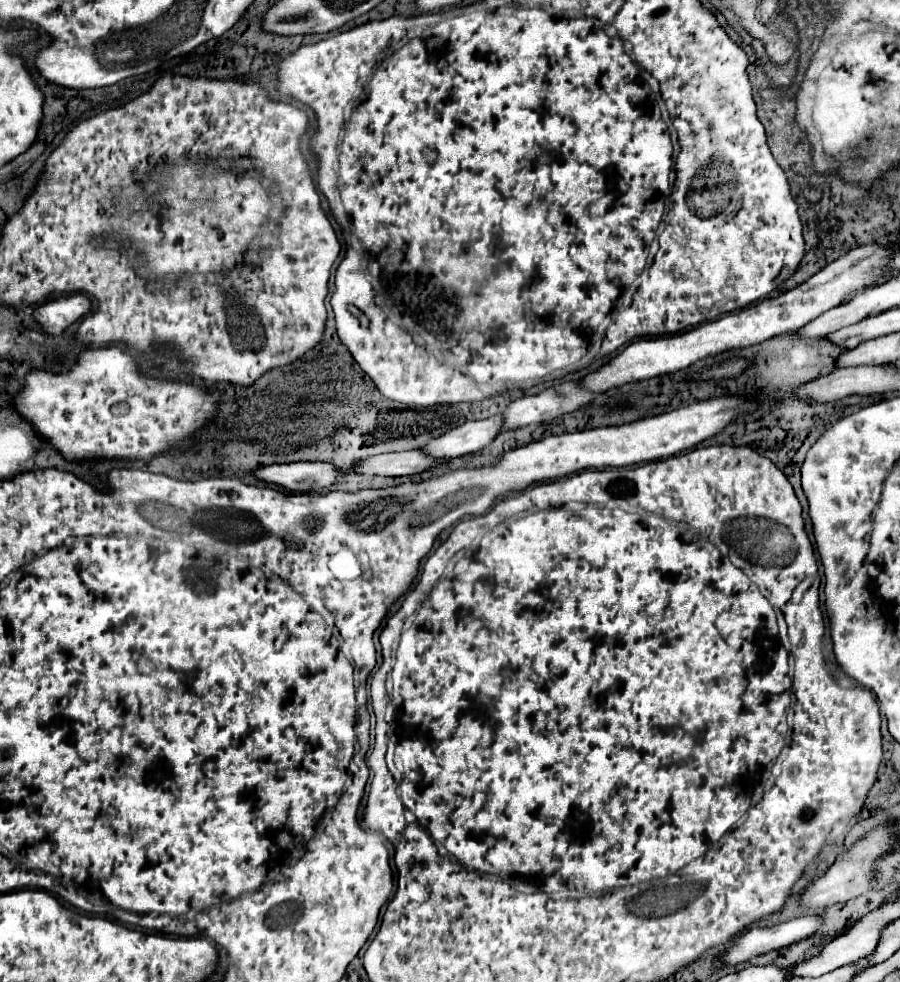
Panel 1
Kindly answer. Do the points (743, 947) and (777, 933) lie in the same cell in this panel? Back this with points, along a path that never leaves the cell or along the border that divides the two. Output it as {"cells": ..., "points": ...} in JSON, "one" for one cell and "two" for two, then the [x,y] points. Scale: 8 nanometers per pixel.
{"cells":"one","points":[[761,938]]}

